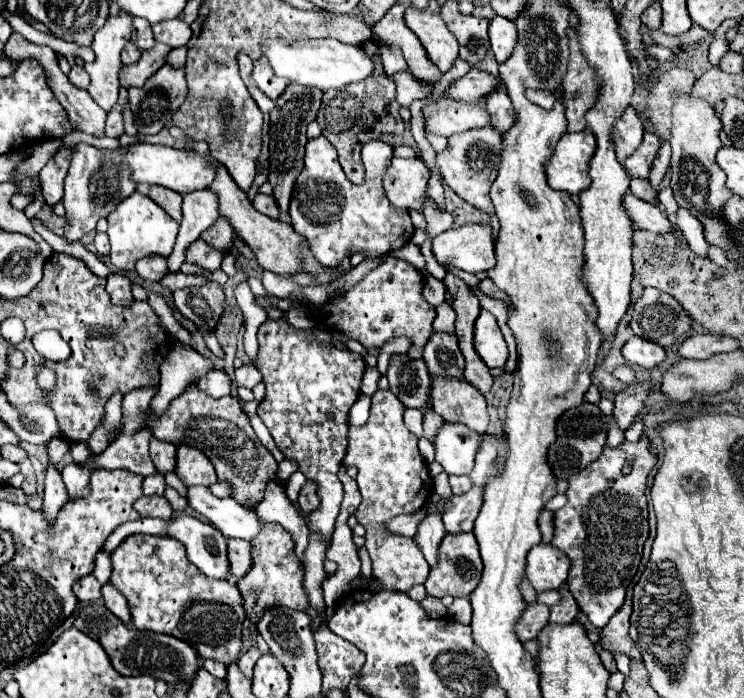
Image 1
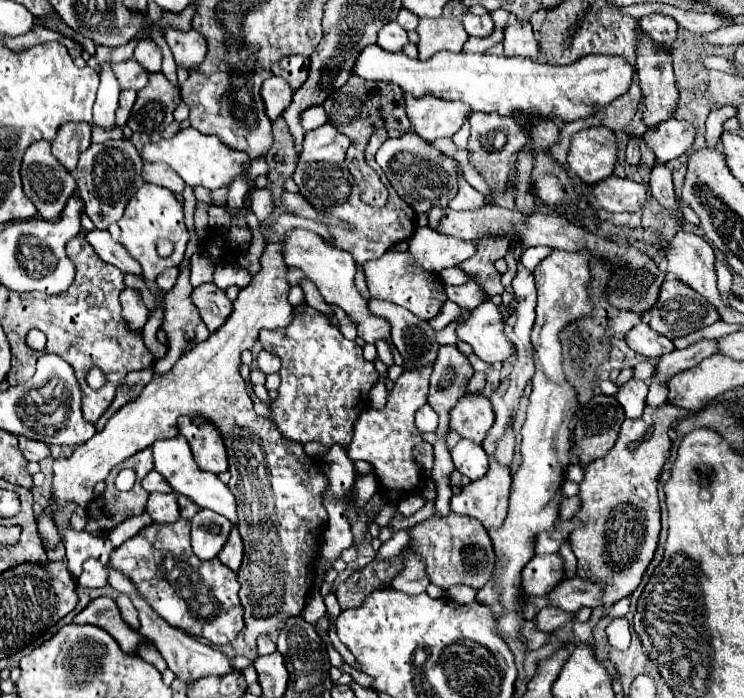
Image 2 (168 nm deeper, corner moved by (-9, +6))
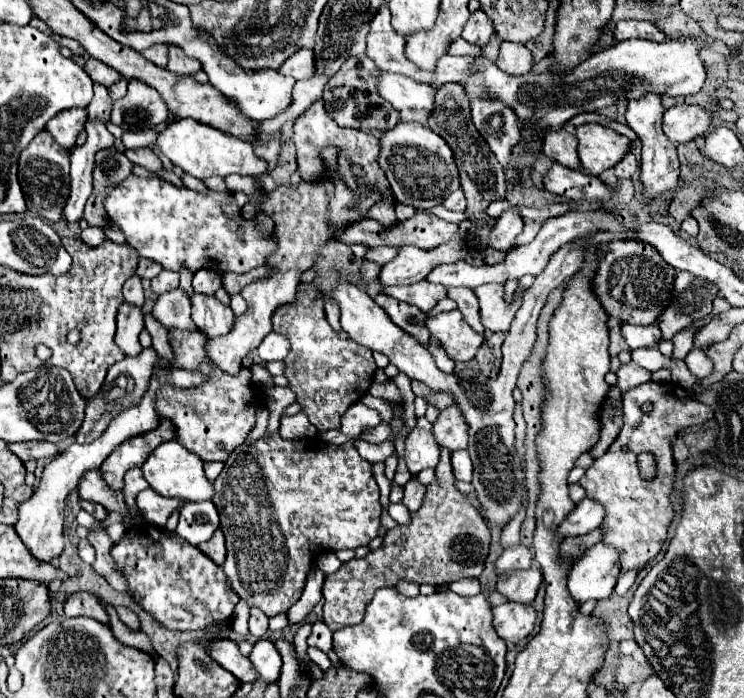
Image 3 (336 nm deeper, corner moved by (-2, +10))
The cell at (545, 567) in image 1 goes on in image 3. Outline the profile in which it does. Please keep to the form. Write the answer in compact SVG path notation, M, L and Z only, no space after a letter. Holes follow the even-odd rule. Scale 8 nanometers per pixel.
M534 566L528 570L512 570L498 576L496 590L510 602L532 604L540 584L542 584L542 572L540 568Z

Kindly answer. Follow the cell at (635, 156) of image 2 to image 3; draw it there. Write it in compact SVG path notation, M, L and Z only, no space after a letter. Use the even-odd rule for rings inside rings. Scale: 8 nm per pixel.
M628 152L624 156L624 160L620 160L616 166L614 166L614 172L618 178L632 178L636 172L638 172L638 162L636 158L632 156L632 152Z

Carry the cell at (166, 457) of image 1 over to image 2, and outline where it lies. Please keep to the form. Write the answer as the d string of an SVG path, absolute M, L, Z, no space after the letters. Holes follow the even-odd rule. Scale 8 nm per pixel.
M183 436L171 438L171 440L161 440L153 444L153 458L155 458L155 470L159 474L165 476L165 480L169 480L169 484L173 486L175 492L185 494L187 498L191 498L199 508L209 508L225 518L229 518L229 522L237 524L237 504L235 504L235 496L231 494L231 490L215 476L209 472L203 472L195 466L195 460L191 456L189 444L185 442Z

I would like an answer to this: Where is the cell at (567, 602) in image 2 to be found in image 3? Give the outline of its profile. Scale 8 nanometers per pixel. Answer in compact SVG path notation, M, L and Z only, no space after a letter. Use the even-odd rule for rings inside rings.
M594 544L588 548L584 558L580 558L568 576L568 588L576 602L604 600L612 594L618 572L620 572L620 552L608 544Z

